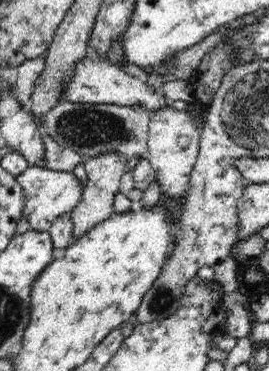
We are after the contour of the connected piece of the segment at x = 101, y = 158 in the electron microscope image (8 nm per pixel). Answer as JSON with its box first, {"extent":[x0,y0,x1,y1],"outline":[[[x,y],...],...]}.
{"extent":[70,152,128,239],"outline":[[[120,152],[100,154],[84,160],[83,166],[87,173],[85,187],[79,205],[70,213],[74,239],[78,239],[82,234],[90,231],[97,223],[114,215],[114,201],[119,192],[120,179],[127,170],[126,163],[128,163],[128,158]]]}

